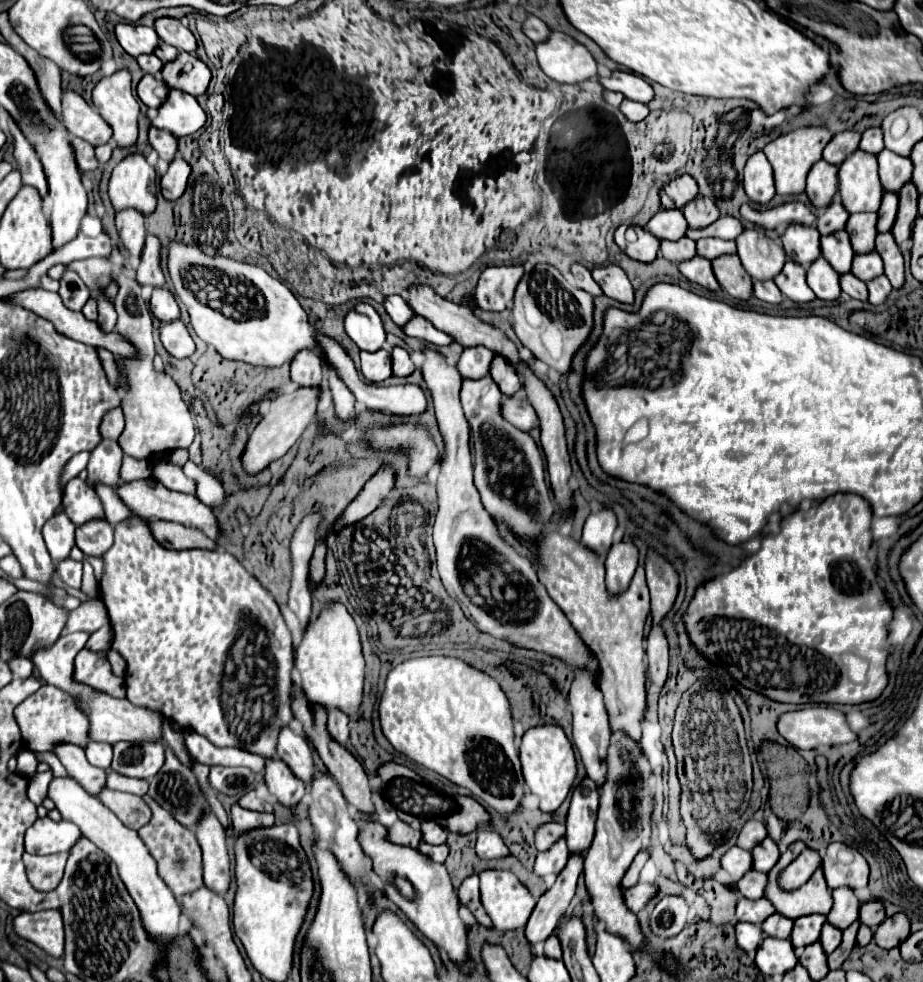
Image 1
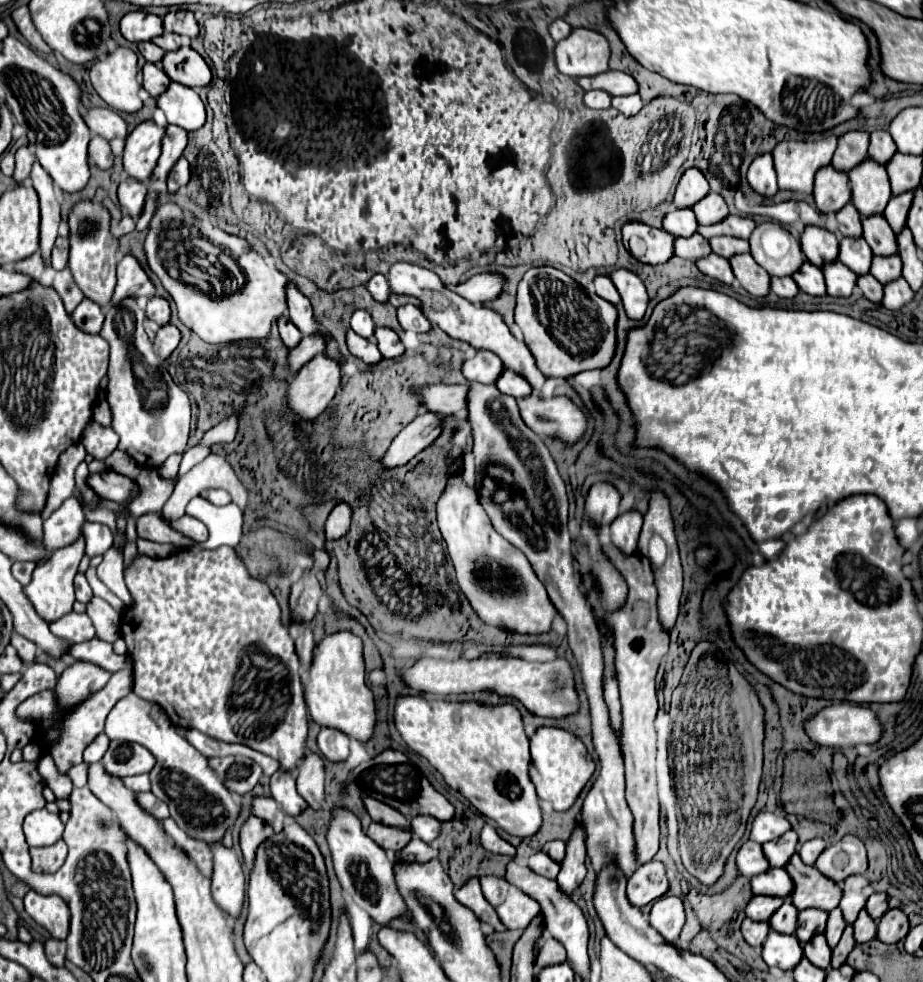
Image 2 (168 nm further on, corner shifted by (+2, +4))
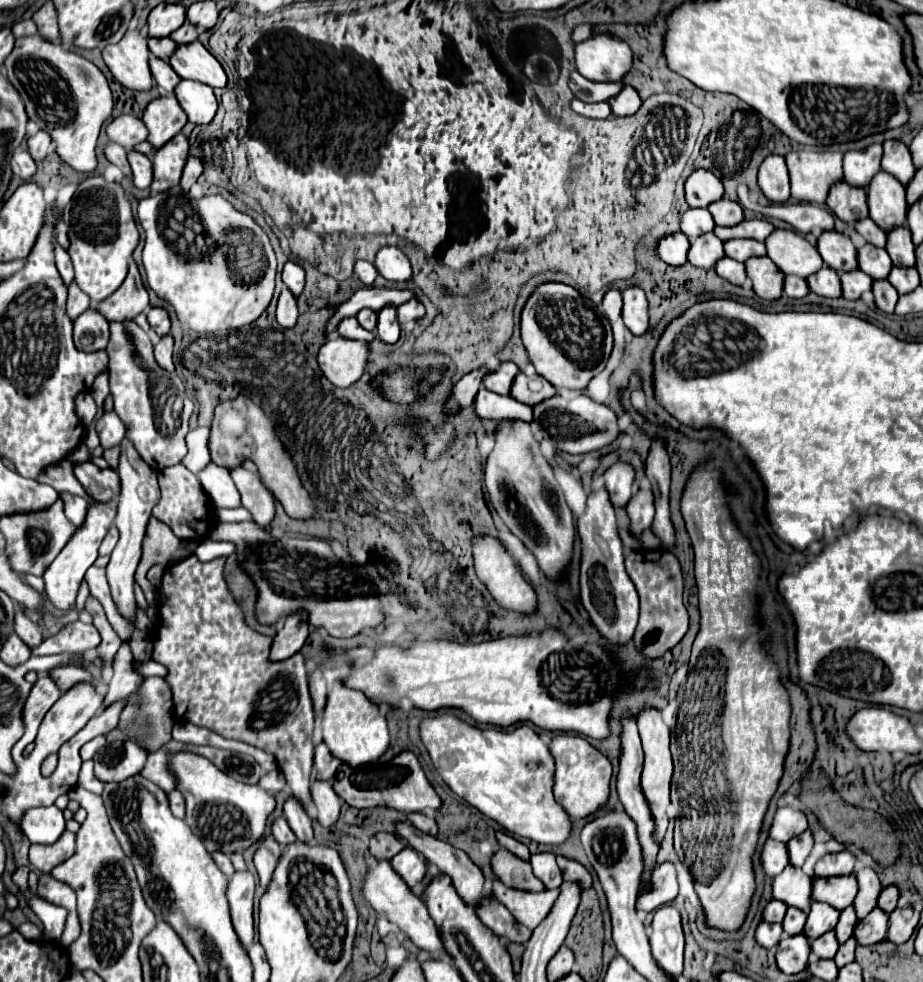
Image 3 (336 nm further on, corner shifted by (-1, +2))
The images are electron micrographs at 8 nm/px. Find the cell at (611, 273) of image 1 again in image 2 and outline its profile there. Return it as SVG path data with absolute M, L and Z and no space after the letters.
M617 268L609 274L609 278L611 278L611 282L615 284L615 288L621 296L621 302L623 302L623 308L625 308L627 316L633 318L633 320L641 320L643 314L645 314L649 296L647 296L645 286L639 280L639 276L633 274L631 270Z

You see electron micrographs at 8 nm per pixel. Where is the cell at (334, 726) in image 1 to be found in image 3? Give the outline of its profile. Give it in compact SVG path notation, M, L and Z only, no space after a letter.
M318 744L316 746L316 752L314 752L314 768L316 768L316 776L320 780L330 780L340 766L342 766L342 762L336 760L328 752L328 748L324 744Z

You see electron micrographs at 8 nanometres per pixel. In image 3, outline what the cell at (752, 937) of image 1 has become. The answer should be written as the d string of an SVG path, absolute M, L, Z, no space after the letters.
M760 922L758 930L756 930L756 940L760 946L764 948L774 948L778 946L780 938L782 938L782 924L768 924L768 922Z

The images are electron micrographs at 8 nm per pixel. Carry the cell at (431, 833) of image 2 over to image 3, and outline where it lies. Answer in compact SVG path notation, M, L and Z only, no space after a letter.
M422 812L408 814L408 822L410 822L414 828L418 828L420 832L424 832L424 834L430 834L430 836L436 836L436 834L438 834L438 826L436 826L434 818L428 816L428 814L422 814Z

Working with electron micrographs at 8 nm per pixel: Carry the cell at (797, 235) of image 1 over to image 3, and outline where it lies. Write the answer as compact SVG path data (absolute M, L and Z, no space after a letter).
M836 230L822 232L818 238L818 252L820 252L822 260L836 272L838 270L848 272L848 270L858 268L856 248L846 234L840 234Z

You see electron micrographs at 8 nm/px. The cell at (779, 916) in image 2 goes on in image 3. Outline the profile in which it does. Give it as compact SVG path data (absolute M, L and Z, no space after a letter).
M788 908L788 912L786 912L786 918L784 918L784 922L782 922L782 926L784 926L784 932L786 932L788 936L802 934L802 930L804 930L804 924L806 924L806 914L804 914L802 910L798 910L798 908Z

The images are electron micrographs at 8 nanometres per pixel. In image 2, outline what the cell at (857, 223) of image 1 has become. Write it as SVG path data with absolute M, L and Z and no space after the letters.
M881 214L863 218L861 226L863 226L863 238L869 244L869 248L873 248L875 256L891 256L897 252L895 232L889 228L887 220Z

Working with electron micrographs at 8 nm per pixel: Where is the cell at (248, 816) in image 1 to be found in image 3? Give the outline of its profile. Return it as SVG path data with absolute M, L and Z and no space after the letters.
M262 838L260 848L254 854L254 864L260 876L262 890L268 888L268 882L272 880L272 870L276 870L276 862L280 862L280 844L274 838Z

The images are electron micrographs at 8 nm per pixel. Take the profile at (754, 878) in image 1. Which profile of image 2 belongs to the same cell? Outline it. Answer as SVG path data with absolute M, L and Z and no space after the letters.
M769 868L763 874L751 878L751 892L765 896L789 896L793 890L793 882L785 868Z

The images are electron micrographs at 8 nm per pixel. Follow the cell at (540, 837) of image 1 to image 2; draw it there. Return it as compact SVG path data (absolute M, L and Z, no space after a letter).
M551 840L551 842L547 842L547 844L543 846L543 850L545 850L555 862L561 862L561 858L565 856L565 842L561 842L561 840Z

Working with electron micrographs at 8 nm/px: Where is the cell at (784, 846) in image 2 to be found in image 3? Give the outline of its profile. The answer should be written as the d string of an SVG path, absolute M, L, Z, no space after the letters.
M806 830L806 832L802 832L800 836L792 838L792 840L788 842L790 864L792 864L792 866L802 866L802 864L806 862L806 858L808 858L812 846L814 846L814 838L812 838L812 832L810 832L810 830Z

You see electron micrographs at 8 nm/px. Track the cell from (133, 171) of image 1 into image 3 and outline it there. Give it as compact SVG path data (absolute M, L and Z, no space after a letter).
M162 96L152 100L144 110L144 124L148 128L148 142L154 144L154 148L164 146L170 138L182 132L184 124L188 122L184 108L176 102L176 96Z

